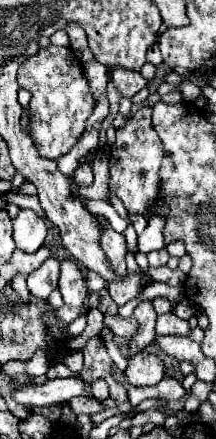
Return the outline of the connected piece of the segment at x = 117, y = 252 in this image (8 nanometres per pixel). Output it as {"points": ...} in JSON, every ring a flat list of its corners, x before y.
{"points":[[106,228,102,232,102,238,100,238,100,244,102,244,102,250,106,252,110,264,112,264,112,270,116,272,118,278,124,278,126,276,126,240,124,240,124,234,118,234,114,232,112,228]]}

